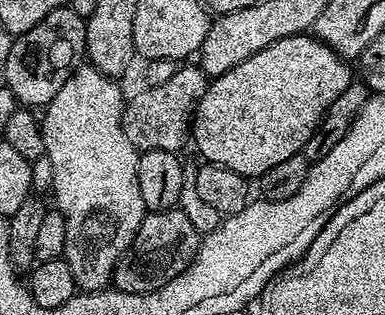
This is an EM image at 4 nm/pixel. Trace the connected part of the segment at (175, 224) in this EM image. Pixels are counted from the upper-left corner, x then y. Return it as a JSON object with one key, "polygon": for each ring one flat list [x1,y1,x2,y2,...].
{"polygon":[[173,208,147,213,131,248,116,264,112,274,113,287,135,295,156,291,189,267,197,255,201,237,184,210]]}

